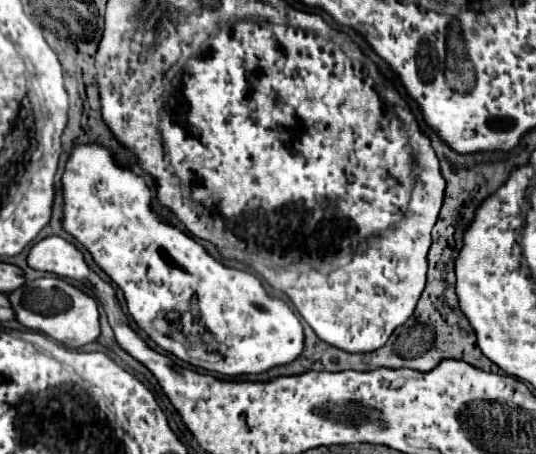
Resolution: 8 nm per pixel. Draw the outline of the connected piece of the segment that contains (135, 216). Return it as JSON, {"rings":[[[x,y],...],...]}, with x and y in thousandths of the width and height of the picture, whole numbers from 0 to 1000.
{"rings":[[[183,317],[142,322],[123,361],[116,410],[119,502],[168,551],[175,577],[231,639],[243,696],[299,767],[414,828],[485,824],[507,806],[545,797],[563,775],[563,714],[537,670],[504,656],[474,604],[414,586],[351,515],[299,485],[280,463],[280,419],[269,396],[243,374],[220,370],[198,326]]]}

